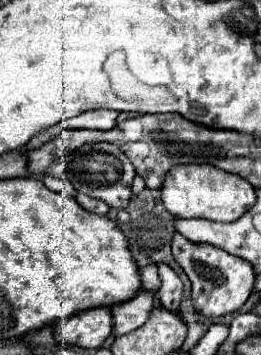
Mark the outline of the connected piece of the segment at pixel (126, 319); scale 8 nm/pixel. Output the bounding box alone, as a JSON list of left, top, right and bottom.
[111,291,153,337]

